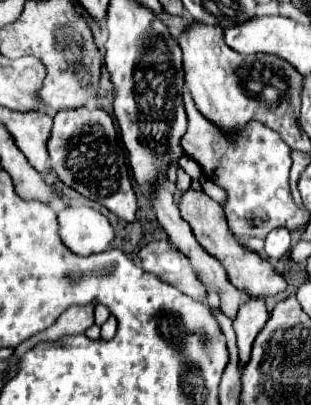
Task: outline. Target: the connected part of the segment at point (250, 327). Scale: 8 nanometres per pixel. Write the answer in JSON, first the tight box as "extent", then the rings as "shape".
{"extent":[233,299,267,369],"shape":[[[251,299],[247,301],[237,317],[233,319],[233,329],[237,335],[237,349],[239,349],[239,369],[249,361],[251,345],[261,327],[267,323],[267,307],[263,299]]]}

